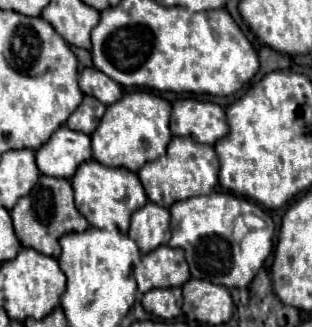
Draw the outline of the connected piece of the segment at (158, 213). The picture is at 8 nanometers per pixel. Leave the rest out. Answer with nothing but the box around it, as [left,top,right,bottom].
[128,202,170,252]

